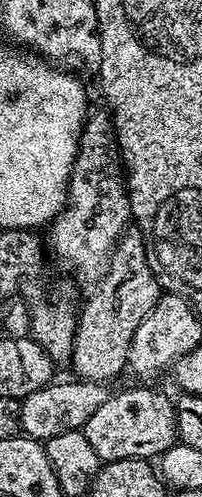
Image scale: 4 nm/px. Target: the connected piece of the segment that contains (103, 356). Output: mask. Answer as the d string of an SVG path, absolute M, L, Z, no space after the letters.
M127 227L122 233L95 288L98 289L91 294L90 301L83 308L81 305L69 363L74 364L73 375L77 379L106 384L116 379L122 371L127 371L132 338L140 322L144 322L152 306L156 306L160 295L158 278L152 274L152 266L148 266L146 243L137 227Z

